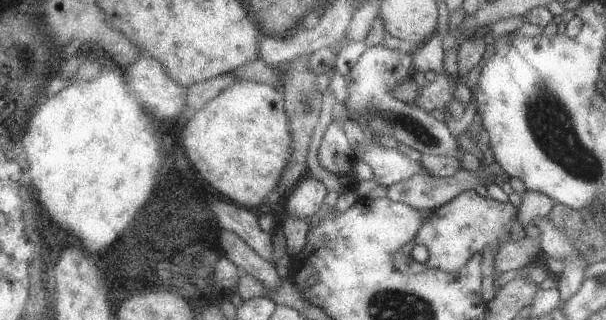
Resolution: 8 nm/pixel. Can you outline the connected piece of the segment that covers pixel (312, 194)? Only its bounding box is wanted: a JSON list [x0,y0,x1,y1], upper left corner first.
[287,174,328,221]

